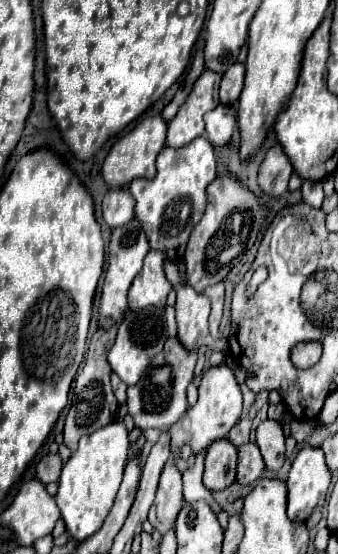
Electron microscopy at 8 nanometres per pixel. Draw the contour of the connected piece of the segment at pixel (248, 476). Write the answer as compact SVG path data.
M246 443L238 447L238 483L250 485L262 477L264 461L260 449L254 443Z

